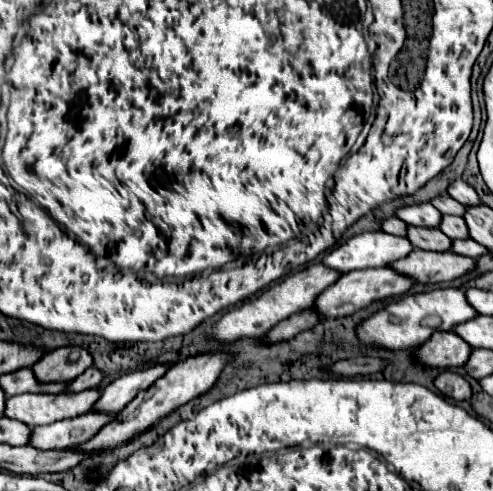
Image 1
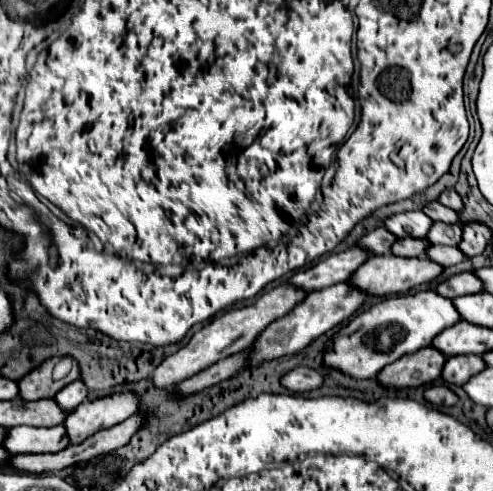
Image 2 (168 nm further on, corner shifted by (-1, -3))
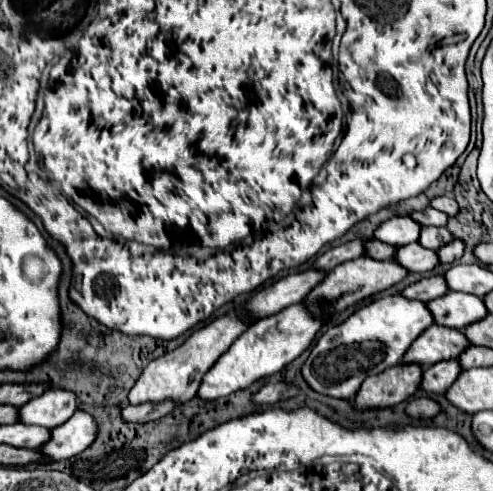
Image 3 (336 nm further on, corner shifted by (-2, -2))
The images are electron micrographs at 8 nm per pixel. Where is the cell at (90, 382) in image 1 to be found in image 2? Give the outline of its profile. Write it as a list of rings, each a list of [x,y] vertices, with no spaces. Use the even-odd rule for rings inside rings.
[[[73,381],[65,385],[53,399],[65,413],[71,413],[77,405],[81,405],[87,399],[87,387],[81,381]]]

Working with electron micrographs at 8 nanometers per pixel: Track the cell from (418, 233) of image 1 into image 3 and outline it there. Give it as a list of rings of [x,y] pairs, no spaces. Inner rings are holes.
[[[370,240],[370,250],[366,250],[366,256],[376,258],[376,260],[392,260],[396,250],[398,250],[398,246],[390,246],[380,240]]]

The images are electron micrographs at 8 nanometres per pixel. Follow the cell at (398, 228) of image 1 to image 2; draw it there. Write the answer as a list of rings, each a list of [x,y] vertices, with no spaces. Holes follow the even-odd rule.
[[[377,227],[369,233],[365,233],[357,245],[361,249],[369,249],[371,255],[389,255],[391,253],[391,245],[397,241],[395,235],[391,235],[385,227]]]

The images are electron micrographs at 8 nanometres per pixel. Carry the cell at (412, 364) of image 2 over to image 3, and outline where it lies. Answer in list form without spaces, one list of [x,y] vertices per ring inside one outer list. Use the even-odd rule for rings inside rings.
[[[398,364],[364,380],[356,394],[358,408],[386,408],[410,398],[422,382],[422,366]]]

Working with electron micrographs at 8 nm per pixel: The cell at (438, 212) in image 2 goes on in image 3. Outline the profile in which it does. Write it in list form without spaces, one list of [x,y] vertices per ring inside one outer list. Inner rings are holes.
[[[424,208],[424,210],[420,210],[420,212],[412,212],[410,214],[416,222],[420,222],[422,226],[446,226],[446,222],[448,222],[448,216],[446,214],[442,214],[440,210],[434,210],[434,208]]]

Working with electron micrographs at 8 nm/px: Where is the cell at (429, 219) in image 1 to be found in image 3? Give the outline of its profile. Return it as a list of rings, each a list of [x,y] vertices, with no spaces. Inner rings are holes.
[[[392,216],[390,220],[382,222],[376,228],[374,238],[386,244],[394,244],[394,246],[406,246],[412,242],[418,242],[420,228],[422,226],[416,220],[412,220],[410,216]]]

